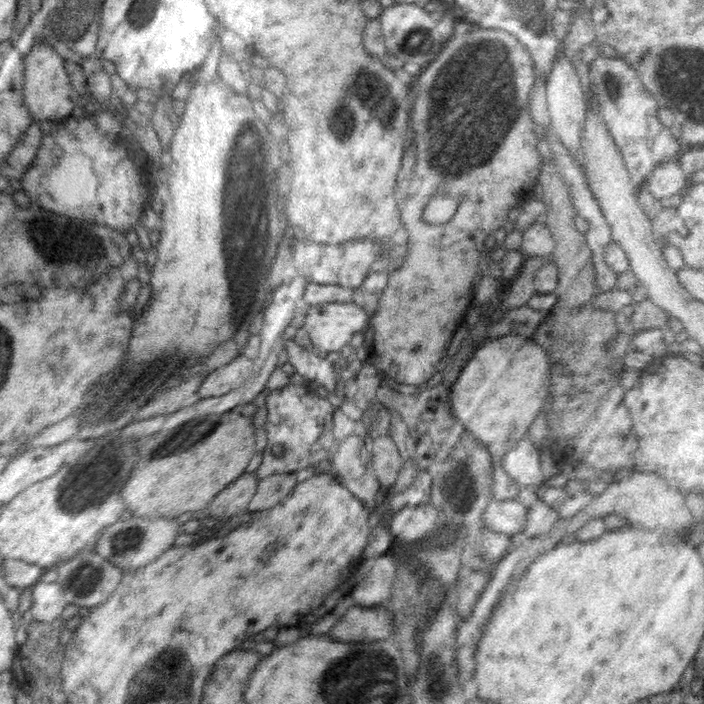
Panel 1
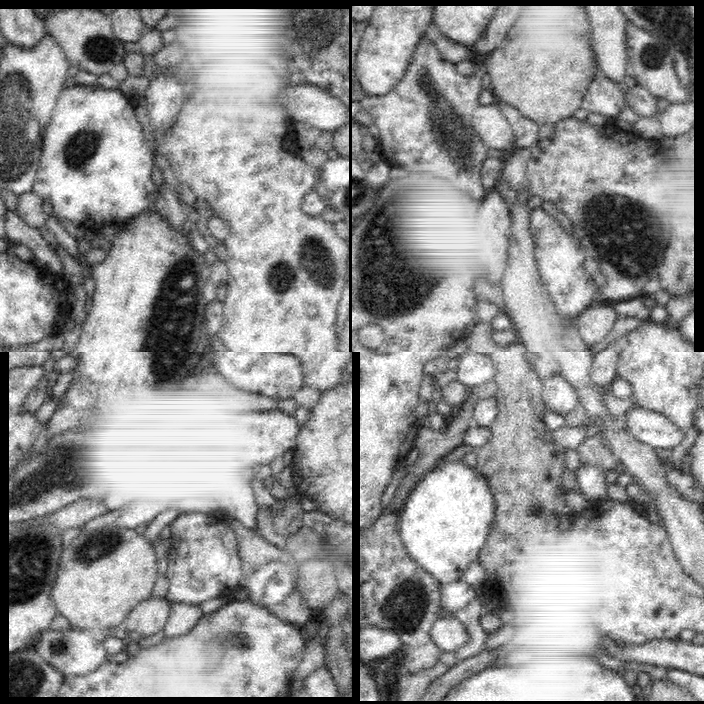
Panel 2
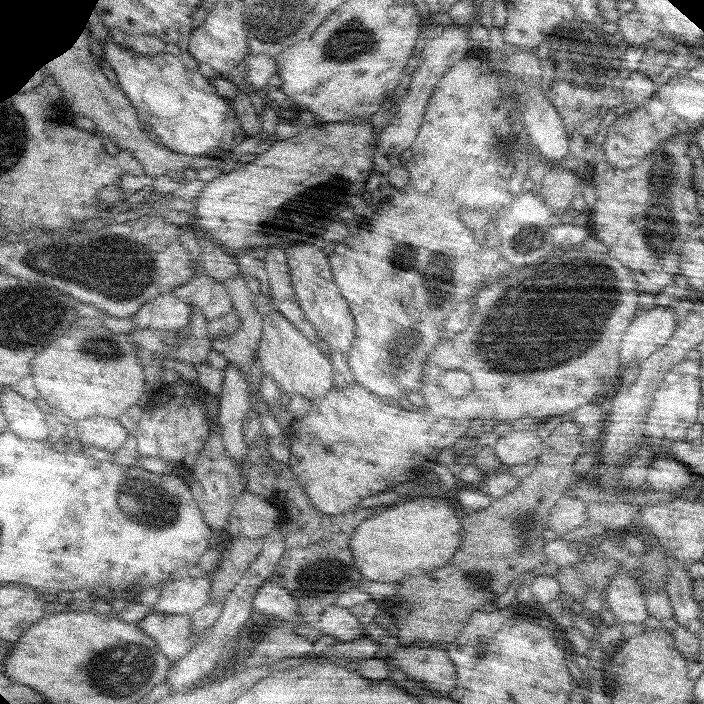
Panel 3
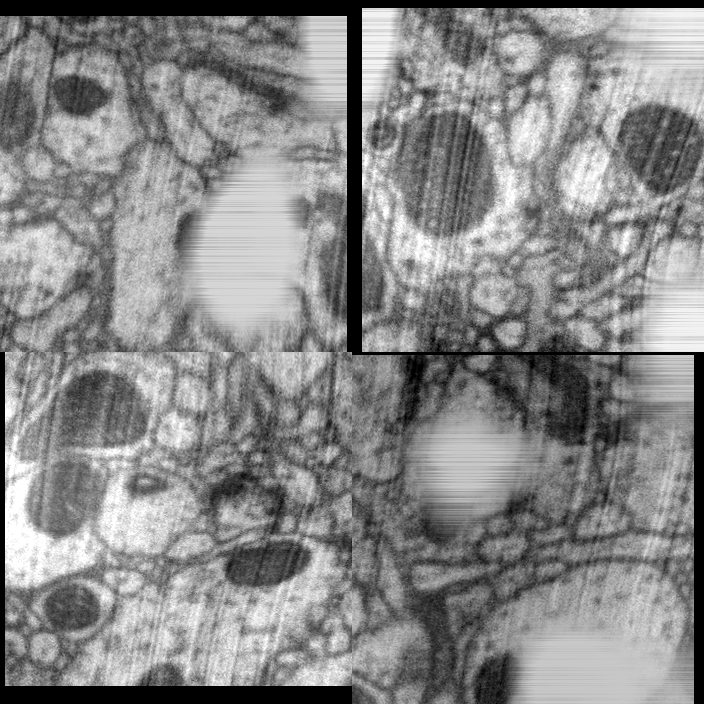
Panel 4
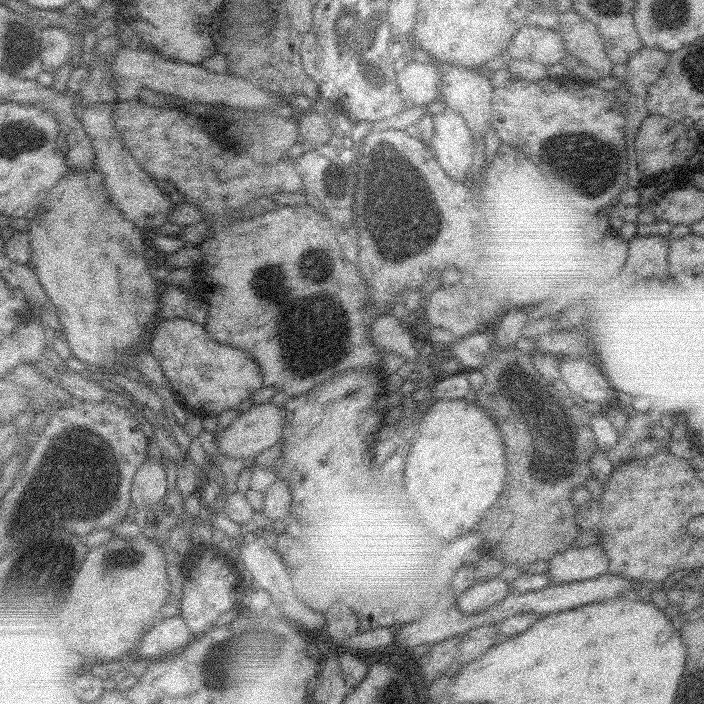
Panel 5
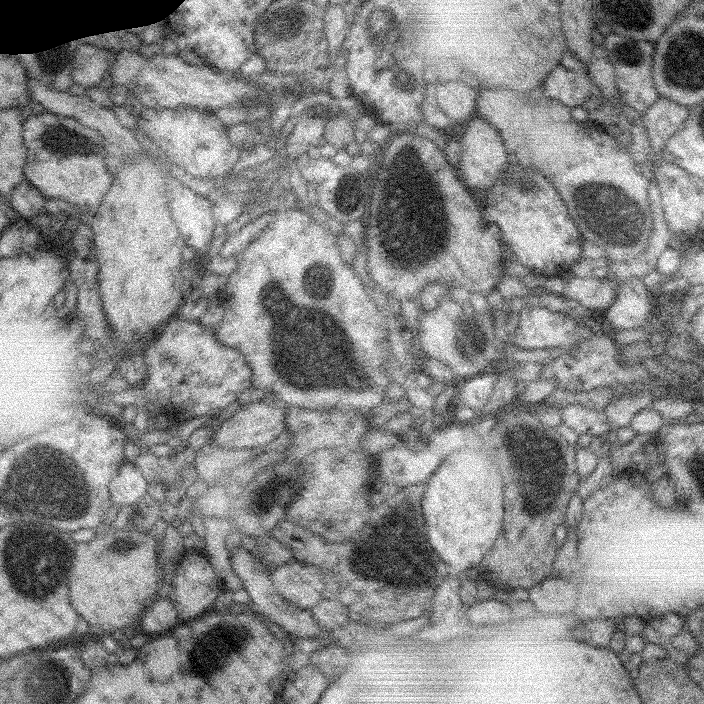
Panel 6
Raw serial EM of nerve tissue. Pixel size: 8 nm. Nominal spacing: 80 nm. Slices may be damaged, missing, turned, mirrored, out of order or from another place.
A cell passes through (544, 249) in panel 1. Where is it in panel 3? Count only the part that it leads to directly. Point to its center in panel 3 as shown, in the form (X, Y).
(517, 447)

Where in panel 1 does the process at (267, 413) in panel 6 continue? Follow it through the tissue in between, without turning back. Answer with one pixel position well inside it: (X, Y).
(329, 328)

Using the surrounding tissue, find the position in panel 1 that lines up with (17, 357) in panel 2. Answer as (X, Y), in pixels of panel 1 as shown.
(104, 254)

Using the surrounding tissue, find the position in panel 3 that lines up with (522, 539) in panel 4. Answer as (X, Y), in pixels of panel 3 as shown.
(372, 629)

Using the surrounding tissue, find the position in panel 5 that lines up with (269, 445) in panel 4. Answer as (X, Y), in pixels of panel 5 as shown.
(220, 506)

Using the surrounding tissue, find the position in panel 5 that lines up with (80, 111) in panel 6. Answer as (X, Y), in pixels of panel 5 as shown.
(40, 101)

